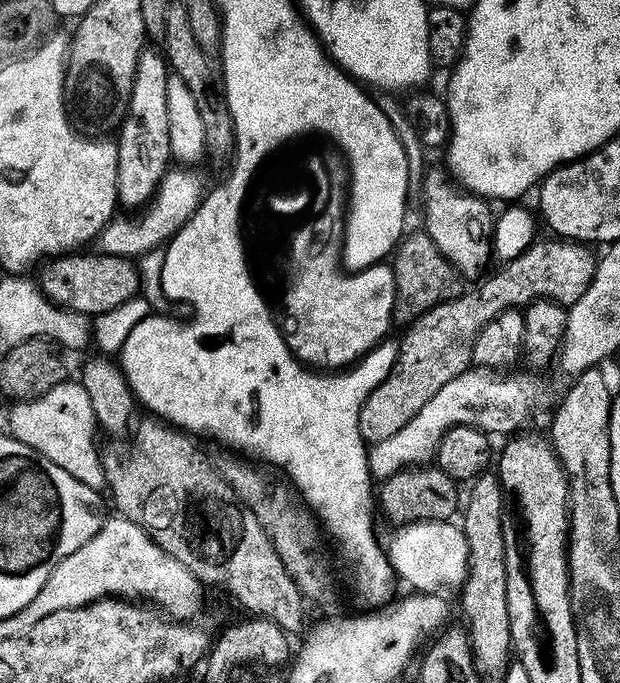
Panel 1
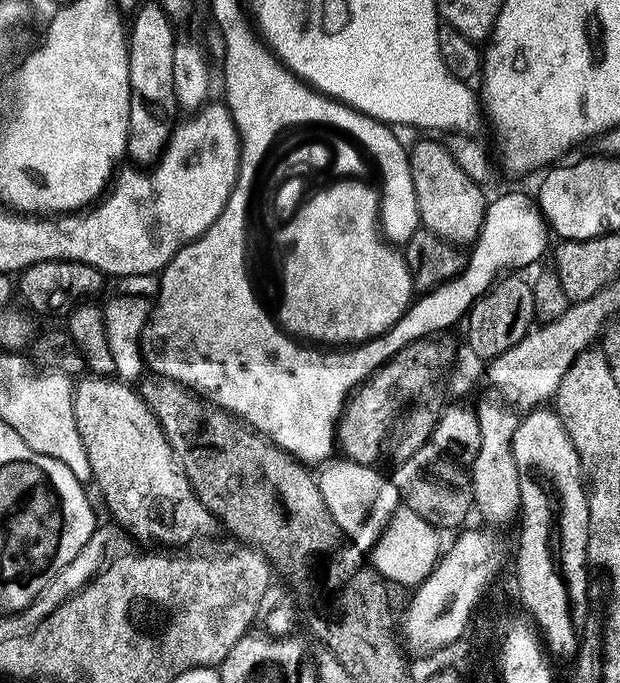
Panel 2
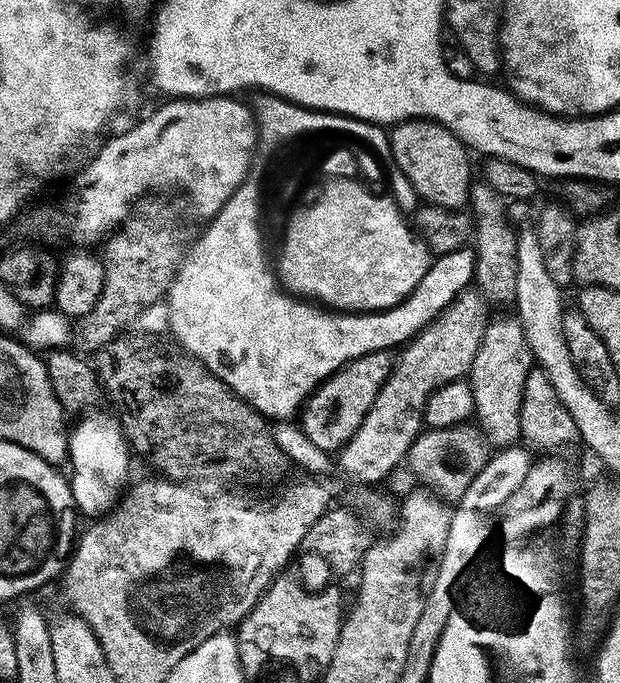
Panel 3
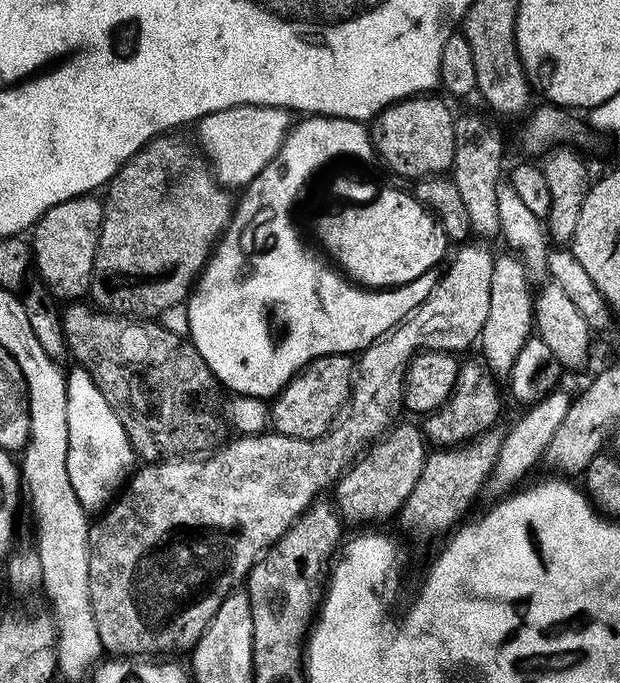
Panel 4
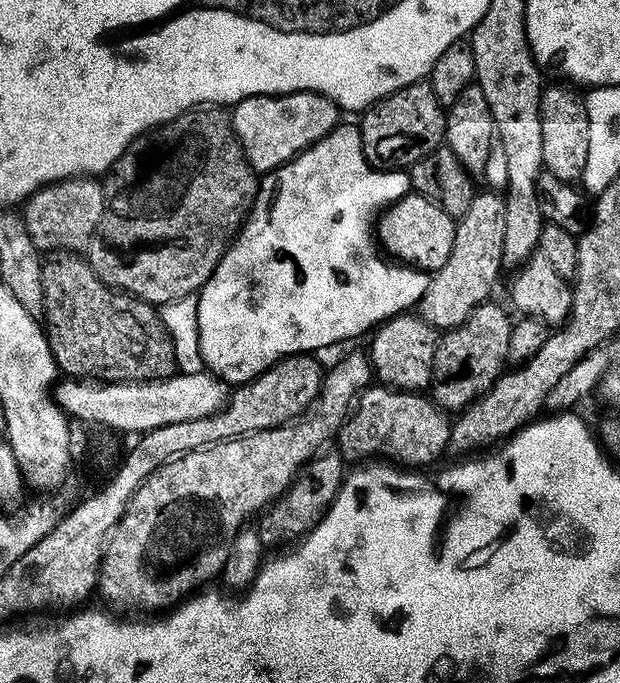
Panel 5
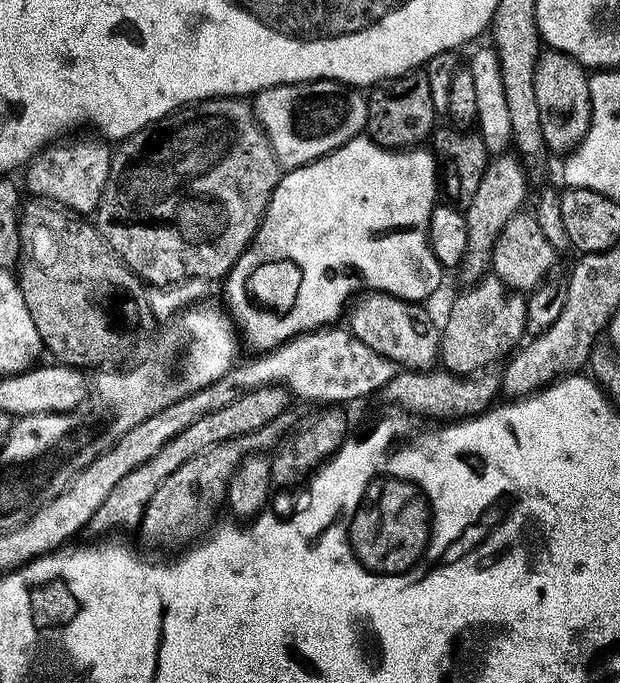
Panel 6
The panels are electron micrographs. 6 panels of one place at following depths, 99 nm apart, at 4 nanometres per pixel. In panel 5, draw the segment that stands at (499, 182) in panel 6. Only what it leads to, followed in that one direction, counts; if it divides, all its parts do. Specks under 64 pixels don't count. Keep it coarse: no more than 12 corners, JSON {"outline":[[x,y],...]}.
{"outline":[[477,191],[419,315],[456,328],[505,267],[506,206]]}

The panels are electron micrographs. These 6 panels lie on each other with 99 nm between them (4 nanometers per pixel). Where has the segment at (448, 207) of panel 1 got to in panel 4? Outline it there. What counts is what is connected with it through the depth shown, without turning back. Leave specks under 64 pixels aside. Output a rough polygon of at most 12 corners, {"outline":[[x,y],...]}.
{"outline":[[436,94],[383,108],[370,142],[389,172],[447,173],[454,112]]}

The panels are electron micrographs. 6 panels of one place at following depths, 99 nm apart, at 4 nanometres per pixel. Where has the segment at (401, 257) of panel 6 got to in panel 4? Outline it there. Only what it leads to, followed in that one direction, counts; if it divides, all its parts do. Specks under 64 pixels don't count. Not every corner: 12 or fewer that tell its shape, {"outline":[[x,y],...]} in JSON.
{"outline":[[309,115],[243,189],[187,301],[237,396],[359,354],[434,290],[323,264],[288,207],[359,120]]}

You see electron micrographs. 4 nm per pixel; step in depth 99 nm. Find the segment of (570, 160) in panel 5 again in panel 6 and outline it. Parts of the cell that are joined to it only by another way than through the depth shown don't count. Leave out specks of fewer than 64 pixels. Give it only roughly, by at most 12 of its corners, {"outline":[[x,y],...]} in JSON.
{"outline":[[548,48],[534,98],[549,153],[571,154],[592,125],[589,73]]}

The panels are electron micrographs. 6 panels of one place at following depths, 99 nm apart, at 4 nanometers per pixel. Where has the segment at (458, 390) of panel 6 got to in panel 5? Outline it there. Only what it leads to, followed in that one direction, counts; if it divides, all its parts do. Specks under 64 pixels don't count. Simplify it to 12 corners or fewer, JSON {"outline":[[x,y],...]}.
{"outline":[[363,389],[336,435],[345,463],[393,452],[420,464],[449,447],[435,399]]}

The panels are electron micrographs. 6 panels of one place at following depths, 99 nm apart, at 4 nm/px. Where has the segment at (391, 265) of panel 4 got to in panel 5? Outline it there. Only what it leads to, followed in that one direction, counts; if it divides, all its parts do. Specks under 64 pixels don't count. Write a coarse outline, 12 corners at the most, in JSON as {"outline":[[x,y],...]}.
{"outline":[[409,194],[379,213],[389,257],[431,274],[454,250],[456,220]]}

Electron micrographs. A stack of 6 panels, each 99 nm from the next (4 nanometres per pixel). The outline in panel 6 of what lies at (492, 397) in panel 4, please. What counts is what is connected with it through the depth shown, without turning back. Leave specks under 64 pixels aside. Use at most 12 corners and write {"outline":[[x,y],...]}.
{"outline":[[484,278],[453,302],[438,360],[491,369],[525,339],[525,293]]}

